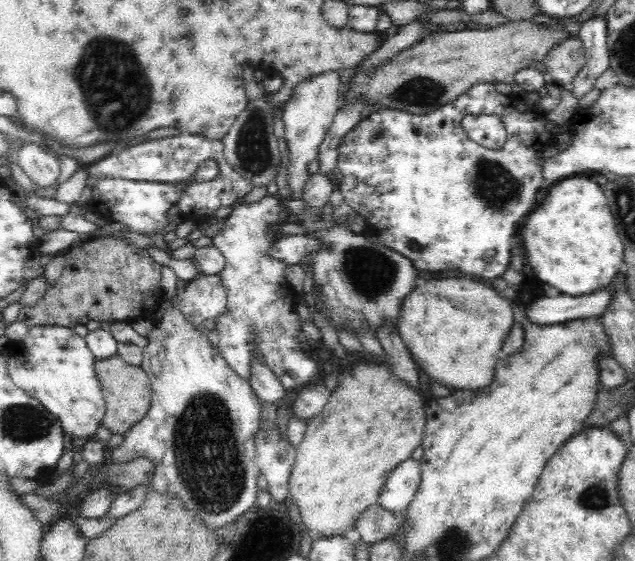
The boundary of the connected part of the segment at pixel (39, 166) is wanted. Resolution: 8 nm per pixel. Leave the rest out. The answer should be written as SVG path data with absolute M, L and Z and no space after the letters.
M24 143L19 150L18 164L29 176L31 182L38 184L42 190L56 188L60 174L58 159L48 154L45 147L34 143Z

